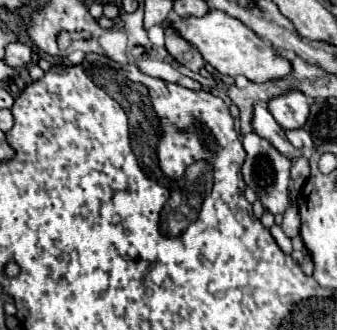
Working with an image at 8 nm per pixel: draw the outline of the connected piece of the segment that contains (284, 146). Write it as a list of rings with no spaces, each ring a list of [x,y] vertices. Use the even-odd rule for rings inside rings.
[[[259,102],[253,106],[253,132],[259,134],[261,138],[269,140],[287,158],[295,160],[301,156],[301,152],[291,146],[291,142],[285,136],[285,130],[275,122],[275,118],[267,110],[267,106],[259,104]]]

